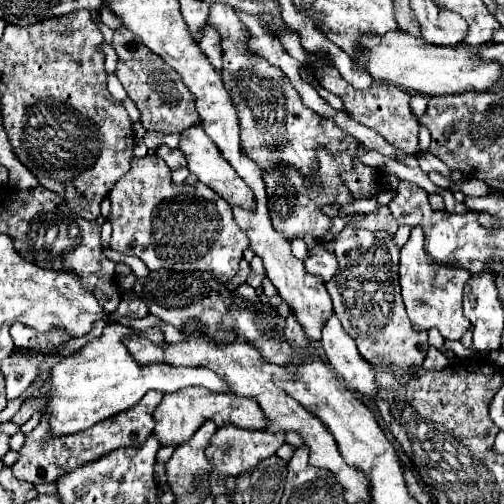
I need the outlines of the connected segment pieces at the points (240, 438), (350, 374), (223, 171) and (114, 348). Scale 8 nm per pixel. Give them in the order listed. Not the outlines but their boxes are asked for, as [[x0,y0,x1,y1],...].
[[207,424,285,496],[321,316,379,400],[179,126,255,210],[21,322,229,436]]

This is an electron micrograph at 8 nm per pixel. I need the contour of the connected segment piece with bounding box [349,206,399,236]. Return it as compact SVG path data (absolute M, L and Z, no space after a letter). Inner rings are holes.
M379 206L375 212L363 214L361 220L351 220L349 224L351 224L353 228L365 228L365 230L371 230L371 232L383 230L383 232L387 232L389 236L393 236L393 234L397 232L397 226L399 226L399 224L391 218L391 212L389 212L387 206Z

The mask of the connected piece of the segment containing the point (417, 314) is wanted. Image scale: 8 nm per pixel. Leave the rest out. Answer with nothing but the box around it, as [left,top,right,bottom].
[399,230,469,340]

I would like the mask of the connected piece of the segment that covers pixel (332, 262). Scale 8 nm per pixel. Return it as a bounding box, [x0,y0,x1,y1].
[305,246,337,282]

